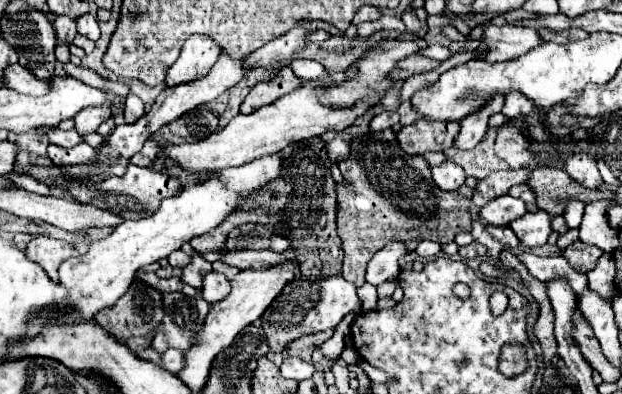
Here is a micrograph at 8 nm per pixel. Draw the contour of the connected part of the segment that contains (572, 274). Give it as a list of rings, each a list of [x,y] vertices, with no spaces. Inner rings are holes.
[[[521,253],[519,259],[525,263],[525,267],[531,271],[531,275],[539,281],[553,281],[553,279],[563,279],[567,283],[571,283],[575,297],[579,297],[579,293],[583,293],[583,289],[587,289],[587,275],[573,269],[569,265],[569,261],[563,255],[557,257],[537,257],[531,253]]]

